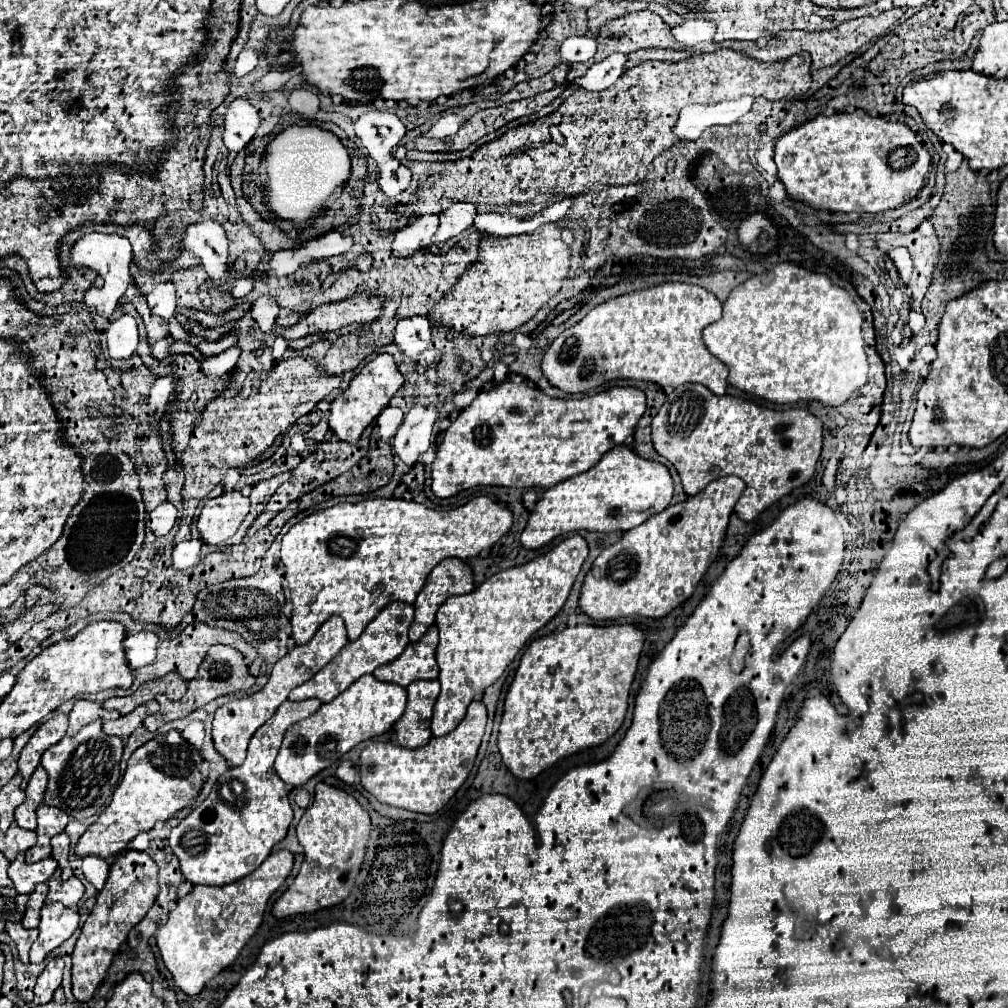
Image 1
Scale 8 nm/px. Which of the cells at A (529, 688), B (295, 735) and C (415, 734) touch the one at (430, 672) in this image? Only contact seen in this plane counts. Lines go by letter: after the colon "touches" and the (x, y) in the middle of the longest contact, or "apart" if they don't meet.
A: apart
B: touches (388, 681)
C: touches (421, 679)

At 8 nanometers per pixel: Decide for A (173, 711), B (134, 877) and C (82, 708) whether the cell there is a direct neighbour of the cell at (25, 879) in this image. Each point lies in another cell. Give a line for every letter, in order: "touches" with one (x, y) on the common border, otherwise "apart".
A: apart
B: apart
C: apart

